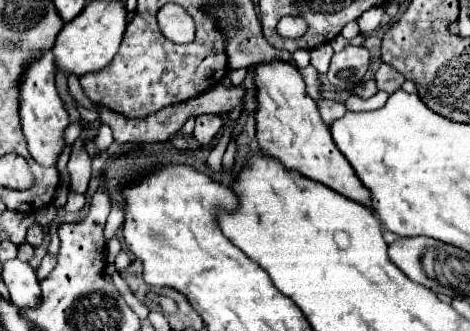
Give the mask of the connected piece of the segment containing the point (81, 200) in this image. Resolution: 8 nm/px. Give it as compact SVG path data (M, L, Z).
M72 191L68 194L68 201L65 205L65 210L67 212L77 212L80 211L86 204L84 194L74 193Z

